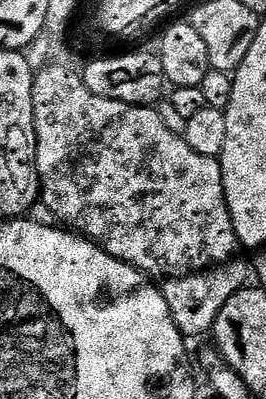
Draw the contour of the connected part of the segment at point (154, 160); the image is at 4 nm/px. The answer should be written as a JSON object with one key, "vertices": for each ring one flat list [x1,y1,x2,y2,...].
{"vertices":[[49,65,35,73,33,79,33,114,35,115,35,131,37,132,37,174,41,180,40,201,47,205,57,217,62,226,84,235,88,240,96,241,102,249,106,249,112,257,118,257,129,265,148,275,155,282,161,294,167,301,175,325,179,327,182,336,191,338,203,333,208,334,213,327,219,310,235,291,246,286,249,261,245,250,234,230,226,203,225,188,222,185,222,169,220,162,209,156,199,155,189,147,180,133,175,133,163,123,160,112,148,105,128,105,111,99,100,98,93,94,82,81,82,74,72,68]]}

